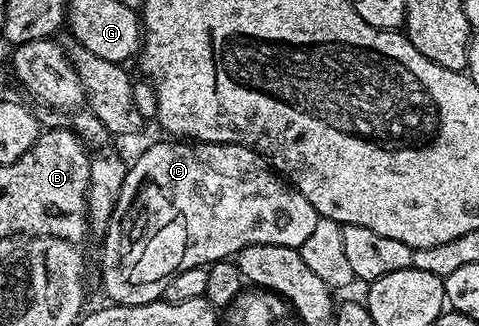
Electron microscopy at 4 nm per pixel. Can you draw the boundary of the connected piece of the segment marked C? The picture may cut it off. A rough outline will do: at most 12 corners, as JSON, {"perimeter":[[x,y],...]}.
{"perimeter":[[163,139],[102,234],[109,302],[321,219],[241,145]]}

